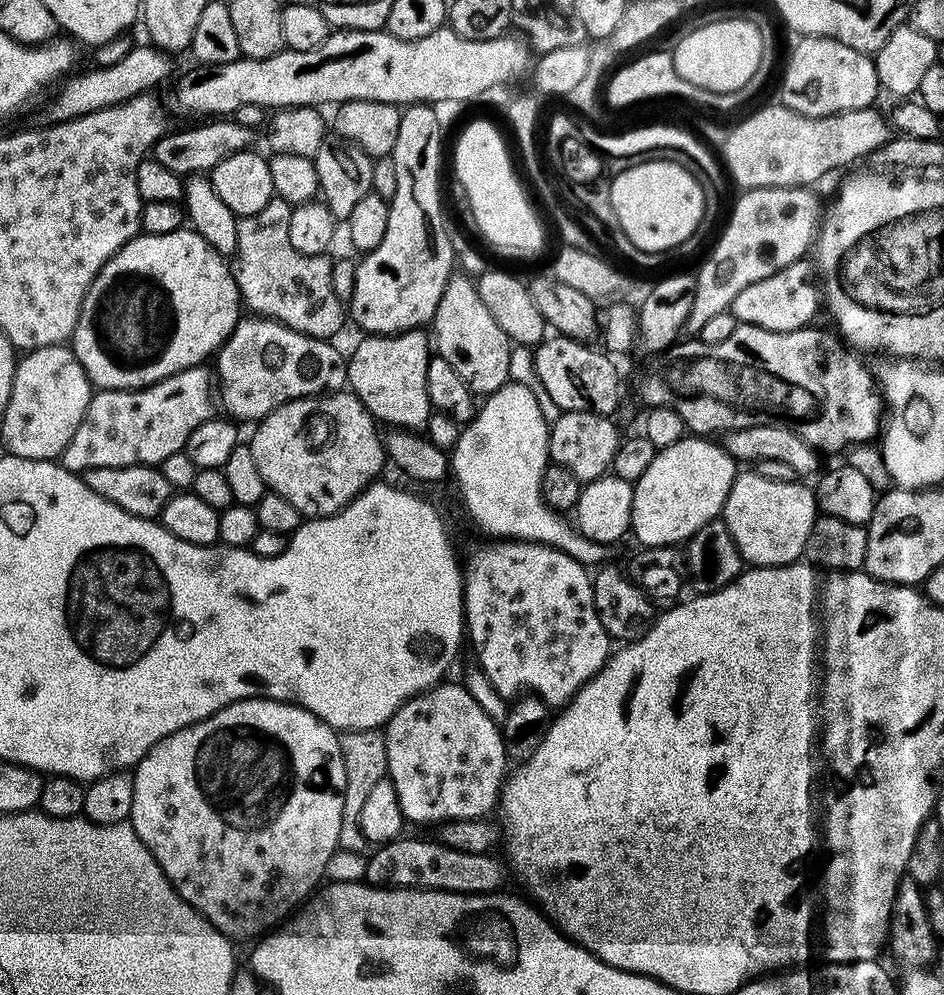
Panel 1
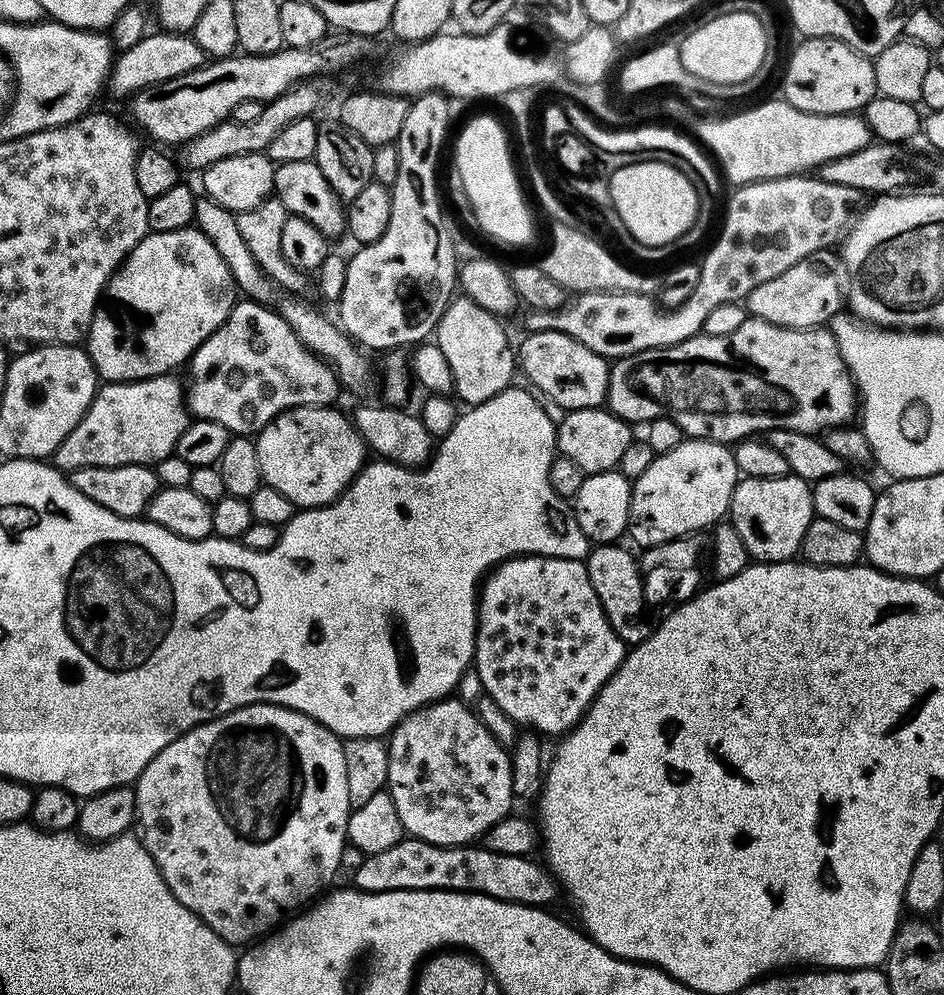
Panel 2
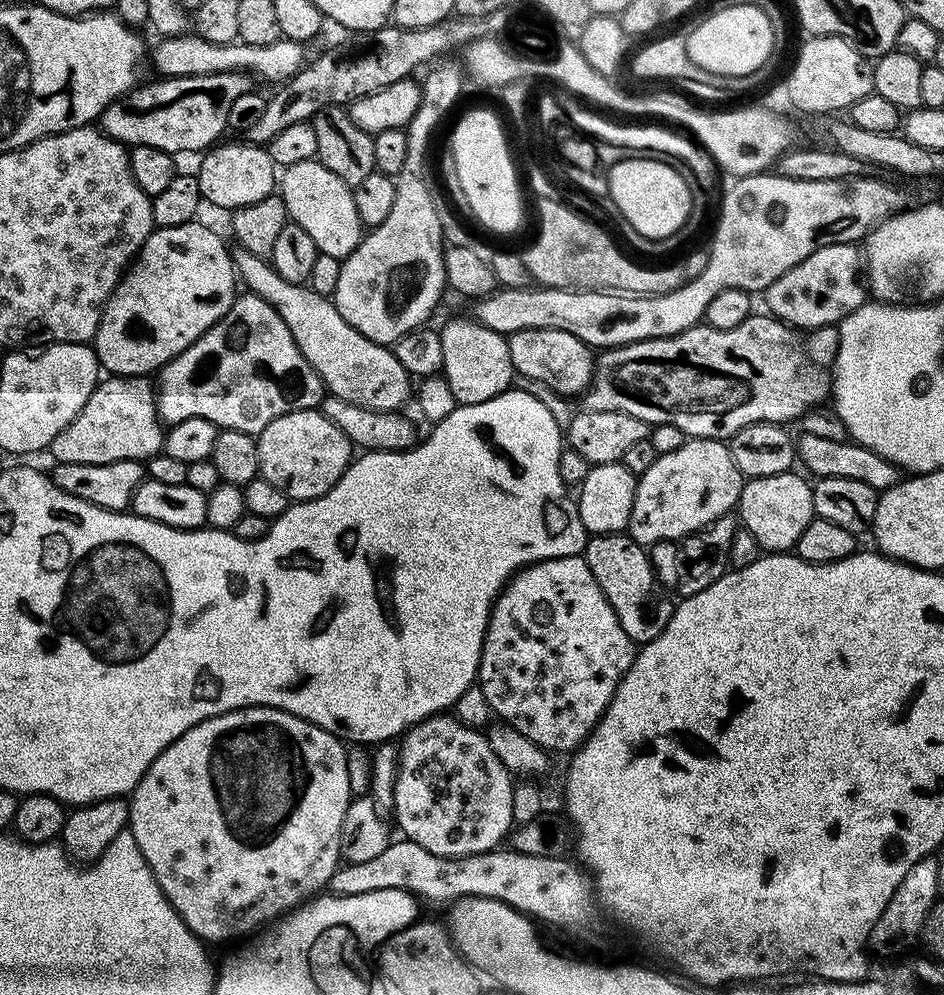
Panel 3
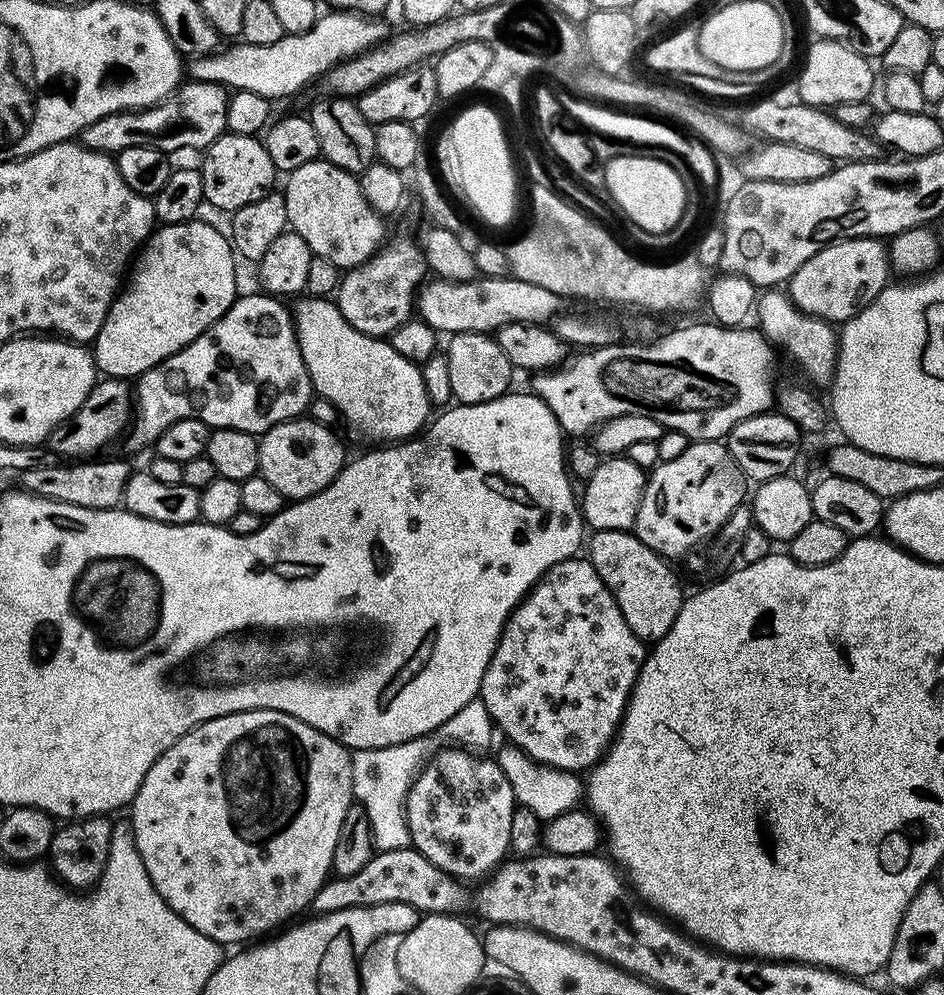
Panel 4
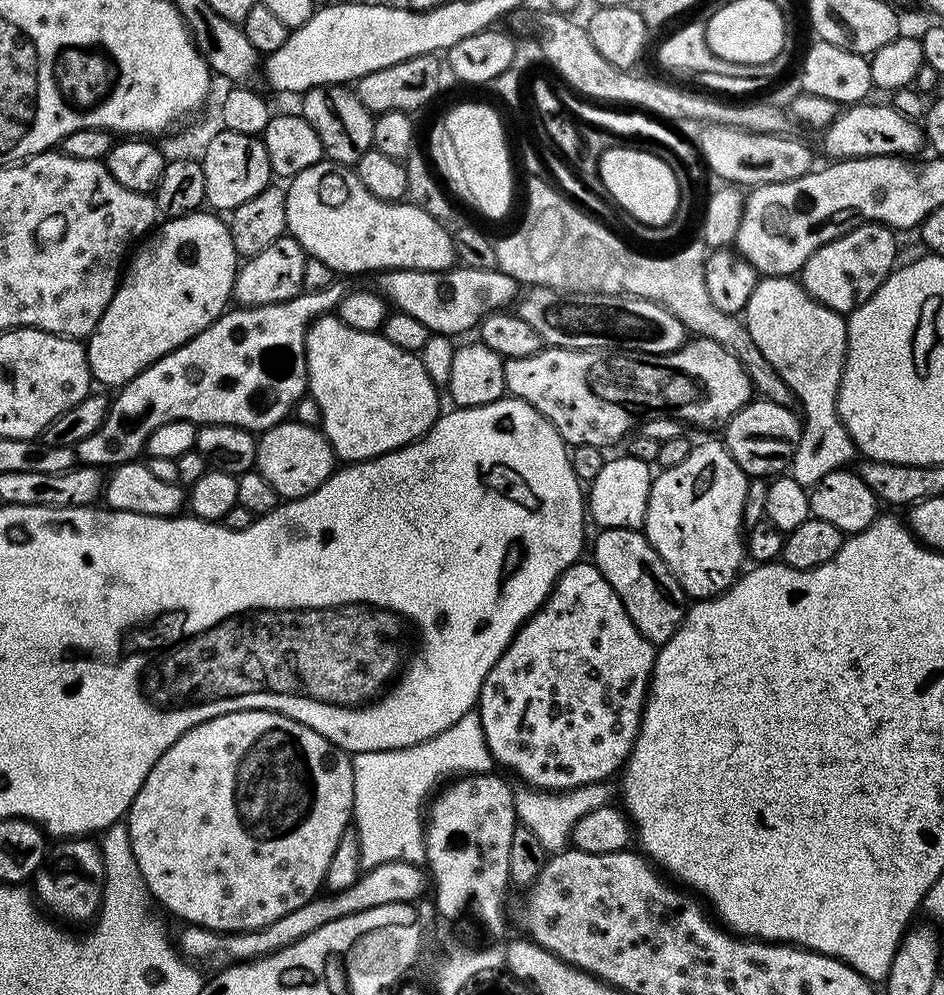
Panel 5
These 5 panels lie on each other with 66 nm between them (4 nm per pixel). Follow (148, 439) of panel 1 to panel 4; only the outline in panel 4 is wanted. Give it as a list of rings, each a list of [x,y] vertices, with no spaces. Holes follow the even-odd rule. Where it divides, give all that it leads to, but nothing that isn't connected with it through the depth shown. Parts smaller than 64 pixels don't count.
[[[104,378],[90,390],[86,402],[82,402],[72,418],[64,424],[59,424],[46,441],[47,447],[61,452],[64,458],[92,458],[103,450],[107,444],[125,435],[134,415],[134,392],[129,381],[124,378]]]

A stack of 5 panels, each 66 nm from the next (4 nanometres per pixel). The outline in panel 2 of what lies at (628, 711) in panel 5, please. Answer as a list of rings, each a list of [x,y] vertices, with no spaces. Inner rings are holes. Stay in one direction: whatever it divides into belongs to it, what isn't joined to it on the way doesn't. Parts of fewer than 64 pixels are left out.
[[[513,556],[511,560],[503,560],[501,564],[489,571],[478,589],[476,606],[476,655],[474,671],[481,679],[484,687],[483,695],[500,707],[518,726],[524,724],[536,732],[545,732],[548,736],[563,737],[572,731],[577,720],[591,704],[592,699],[602,690],[602,686],[618,670],[626,655],[624,641],[614,634],[606,614],[602,610],[602,602],[598,602],[598,594],[594,594],[594,586],[590,586],[587,563],[578,560],[568,560],[564,556]]]

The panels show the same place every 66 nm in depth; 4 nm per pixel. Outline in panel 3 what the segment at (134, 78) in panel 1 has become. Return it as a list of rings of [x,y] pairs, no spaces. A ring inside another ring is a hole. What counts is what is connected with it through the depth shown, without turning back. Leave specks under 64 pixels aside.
[[[197,35],[164,38],[159,41],[156,49],[151,49],[150,64],[157,68],[161,77],[169,76],[201,76],[215,72],[242,72],[253,77],[261,76],[264,80],[285,82],[291,79],[306,64],[304,58],[305,45],[293,40],[281,39],[270,46],[250,46],[249,44],[215,44],[206,42]]]

